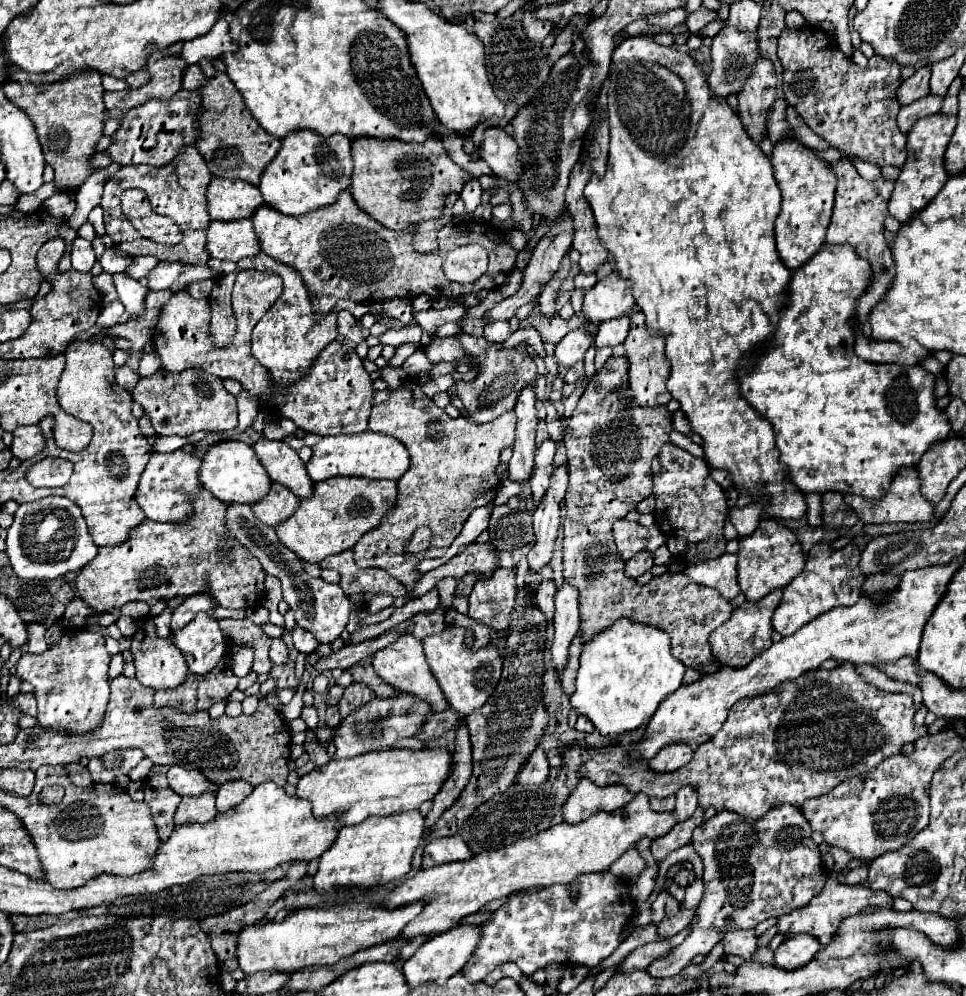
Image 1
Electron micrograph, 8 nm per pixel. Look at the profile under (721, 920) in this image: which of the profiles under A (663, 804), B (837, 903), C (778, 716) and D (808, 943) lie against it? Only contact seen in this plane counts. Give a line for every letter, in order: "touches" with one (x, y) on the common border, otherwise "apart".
A: apart
B: touches (809, 902)
C: touches (763, 816)
D: apart

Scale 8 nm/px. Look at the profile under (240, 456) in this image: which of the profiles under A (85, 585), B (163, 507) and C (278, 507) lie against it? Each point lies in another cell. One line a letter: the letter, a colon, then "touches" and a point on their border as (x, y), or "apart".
A: touches (213, 494)
B: touches (198, 473)
C: touches (263, 496)

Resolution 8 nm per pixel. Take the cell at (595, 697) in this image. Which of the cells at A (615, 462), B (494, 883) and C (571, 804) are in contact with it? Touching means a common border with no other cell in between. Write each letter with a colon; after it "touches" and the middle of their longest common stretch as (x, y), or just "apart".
A: touches (644, 624)
B: apart
C: apart

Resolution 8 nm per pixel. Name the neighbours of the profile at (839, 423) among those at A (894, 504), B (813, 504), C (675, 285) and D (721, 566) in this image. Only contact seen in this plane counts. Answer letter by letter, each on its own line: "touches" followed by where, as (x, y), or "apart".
A: touches (885, 492)
B: touches (812, 491)
C: touches (752, 406)
D: apart

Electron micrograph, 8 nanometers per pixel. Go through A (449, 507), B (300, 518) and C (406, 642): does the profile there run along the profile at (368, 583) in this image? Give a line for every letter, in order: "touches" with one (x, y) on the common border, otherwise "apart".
A: touches (379, 568)
B: touches (335, 554)
C: apart

